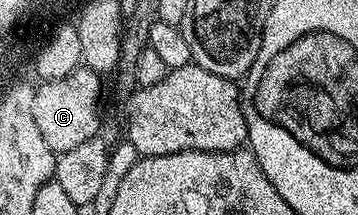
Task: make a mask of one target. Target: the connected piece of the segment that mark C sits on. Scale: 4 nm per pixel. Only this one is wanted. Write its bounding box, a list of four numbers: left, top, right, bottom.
[35,68,102,154]

